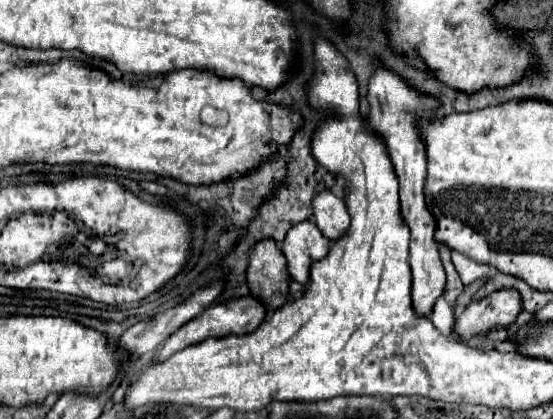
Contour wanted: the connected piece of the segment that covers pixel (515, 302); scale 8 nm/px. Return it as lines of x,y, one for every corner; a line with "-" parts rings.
497,290
491,296
471,302
461,316
455,318
453,332
461,340
491,334
507,328
521,312
521,298
517,290

